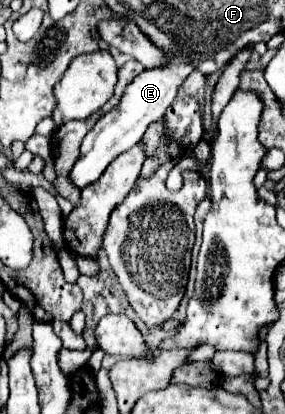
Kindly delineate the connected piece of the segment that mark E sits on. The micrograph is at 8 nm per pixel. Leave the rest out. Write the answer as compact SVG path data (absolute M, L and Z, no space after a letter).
M165 53L165 59L167 59L167 65L139 73L127 85L127 89L121 97L121 103L117 107L113 107L109 113L105 113L95 123L95 127L87 133L87 137L83 139L83 145L81 145L81 155L79 155L79 159L77 159L77 163L73 165L73 171L71 171L71 179L77 187L83 189L85 185L99 179L99 175L103 175L103 169L115 157L119 157L121 153L125 153L127 149L137 145L141 141L145 129L153 121L159 121L165 115L167 107L175 101L179 87L189 77L193 67L183 63L181 59L175 59L175 55L171 55L171 53Z

